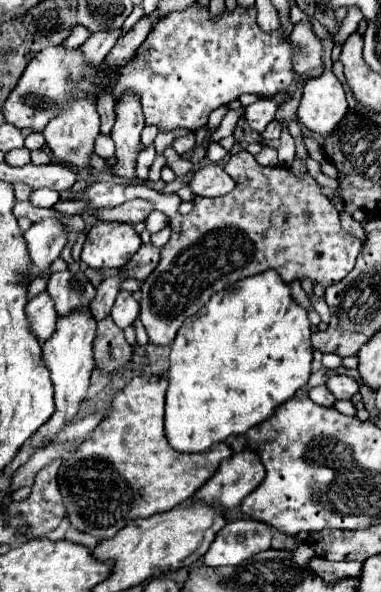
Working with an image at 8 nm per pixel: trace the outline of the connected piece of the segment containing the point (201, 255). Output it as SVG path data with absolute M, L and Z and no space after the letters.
M247 151L231 155L225 171L237 181L233 193L215 199L197 197L189 215L167 215L171 239L161 249L157 269L141 285L139 319L155 345L171 345L185 319L193 317L213 293L269 267L287 283L309 277L325 287L355 267L363 243L339 227L335 203L321 193L311 175L295 177L287 167L263 167Z

